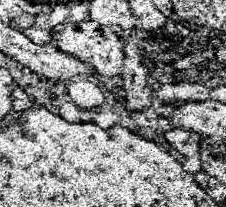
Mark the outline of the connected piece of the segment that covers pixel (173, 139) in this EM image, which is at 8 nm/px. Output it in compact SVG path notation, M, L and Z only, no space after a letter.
M180 126L172 128L166 132L166 140L184 156L198 156L198 146L202 142L202 136L192 132L192 130L184 130Z

